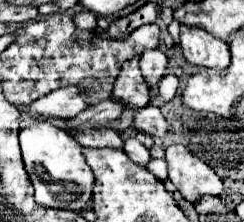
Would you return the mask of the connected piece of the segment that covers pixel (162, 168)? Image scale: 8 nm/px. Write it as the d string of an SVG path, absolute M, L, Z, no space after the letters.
M150 159L147 168L161 181L168 179L168 166L165 159Z

